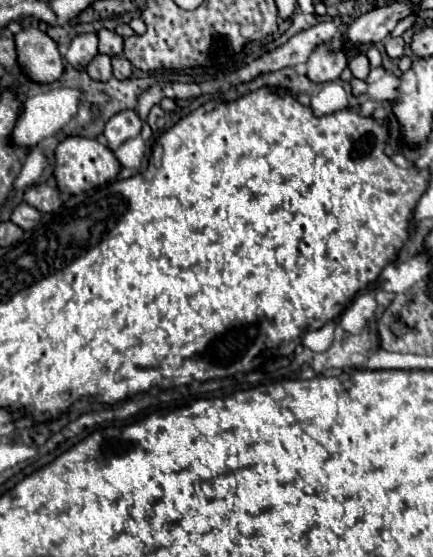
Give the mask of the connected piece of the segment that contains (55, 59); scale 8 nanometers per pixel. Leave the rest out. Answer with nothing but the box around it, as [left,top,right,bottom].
[16,27,64,83]

